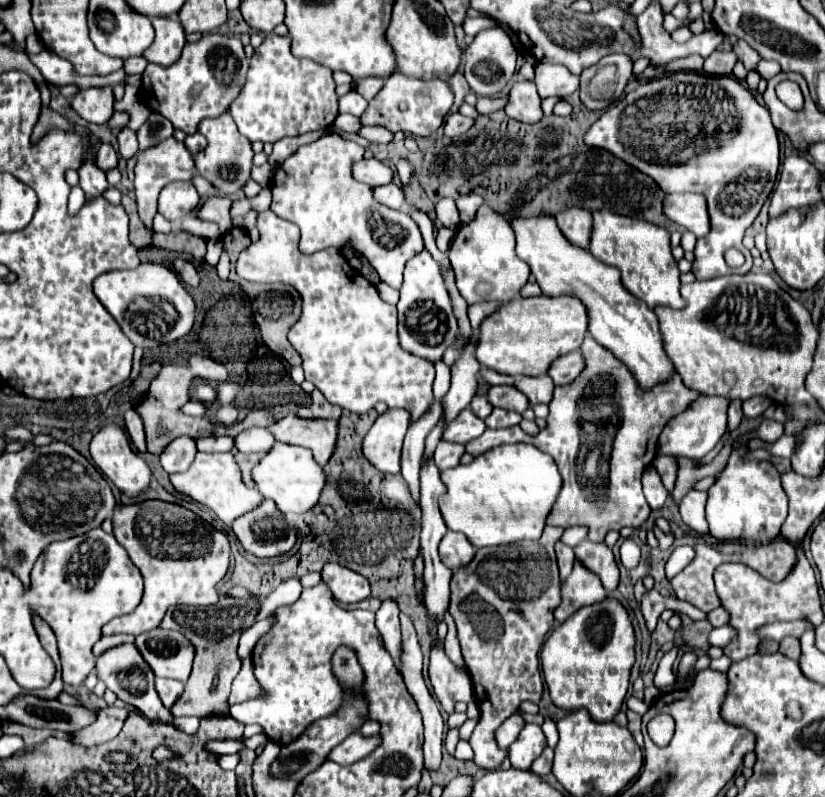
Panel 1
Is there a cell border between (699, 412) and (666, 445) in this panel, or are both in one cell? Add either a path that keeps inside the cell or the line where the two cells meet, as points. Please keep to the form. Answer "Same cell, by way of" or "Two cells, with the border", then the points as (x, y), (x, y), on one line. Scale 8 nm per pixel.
Same cell, by way of (687, 436)

